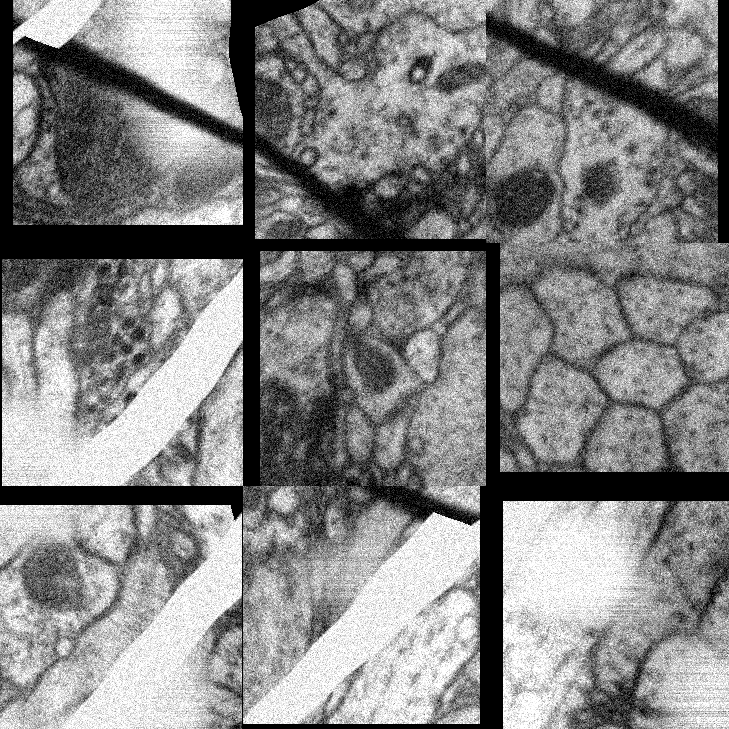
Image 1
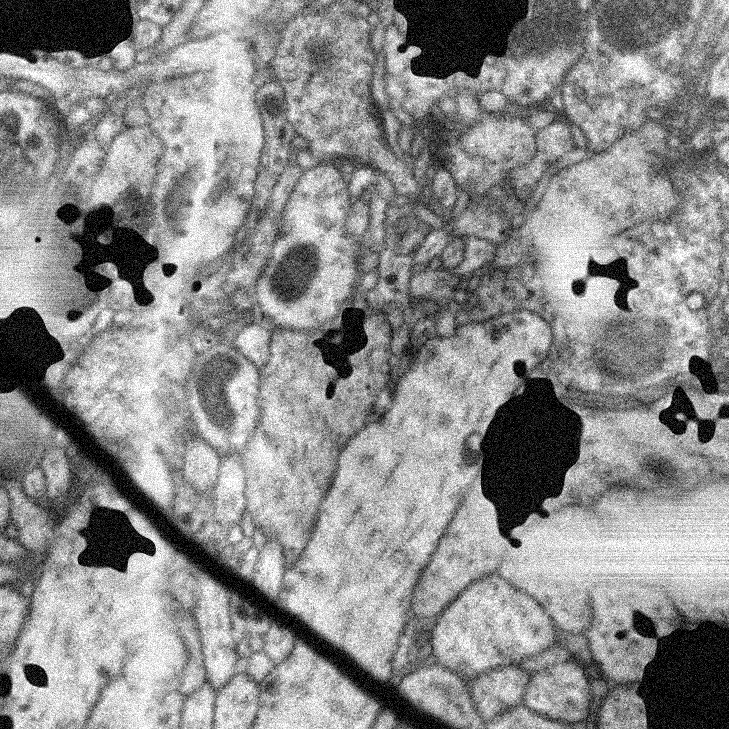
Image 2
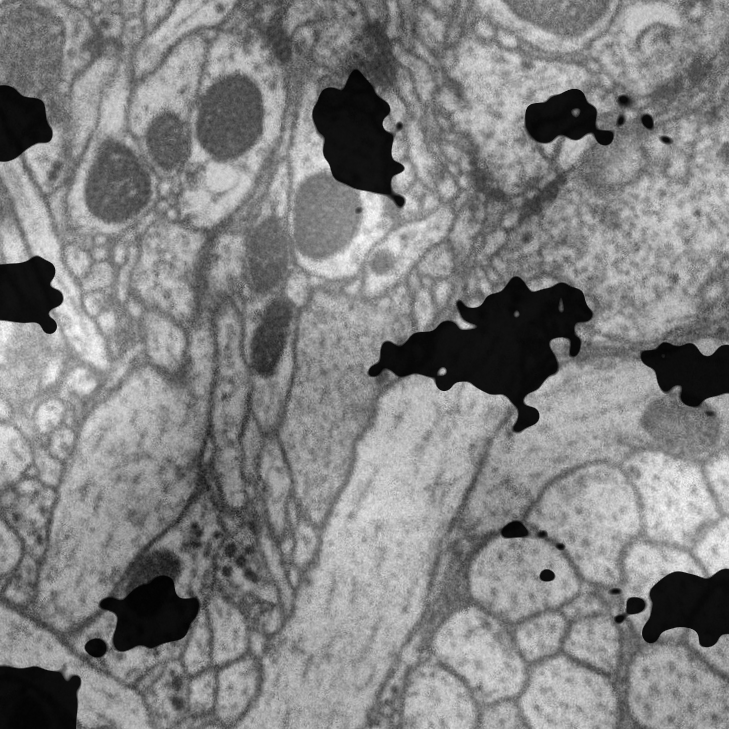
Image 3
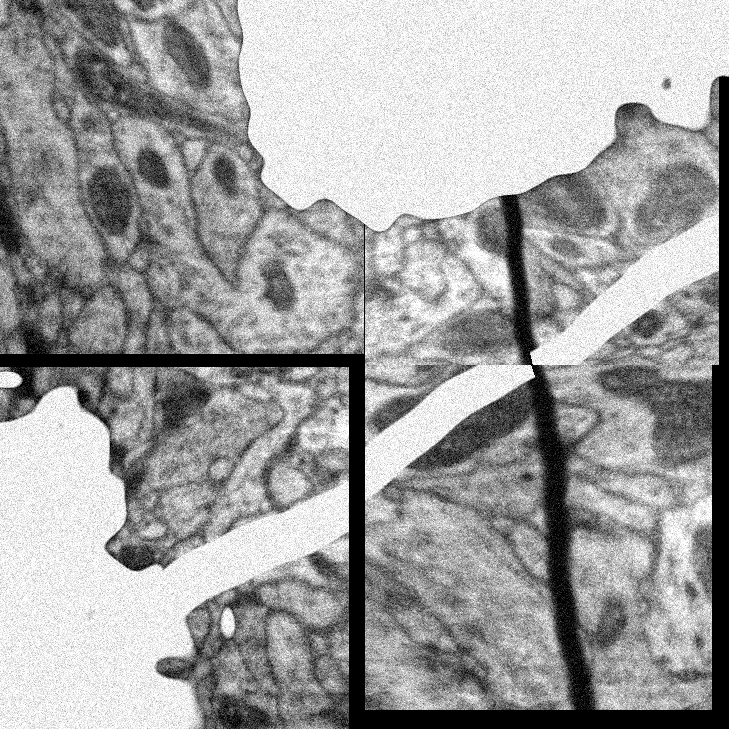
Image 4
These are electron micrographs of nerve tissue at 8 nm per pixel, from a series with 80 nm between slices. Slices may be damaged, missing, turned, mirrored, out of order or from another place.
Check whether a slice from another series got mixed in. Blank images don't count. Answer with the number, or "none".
4

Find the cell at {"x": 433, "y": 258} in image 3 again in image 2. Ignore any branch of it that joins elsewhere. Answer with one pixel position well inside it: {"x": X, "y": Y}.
{"x": 437, "y": 284}

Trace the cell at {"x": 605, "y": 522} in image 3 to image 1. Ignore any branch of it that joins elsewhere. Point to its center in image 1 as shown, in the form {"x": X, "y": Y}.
{"x": 512, "y": 338}

